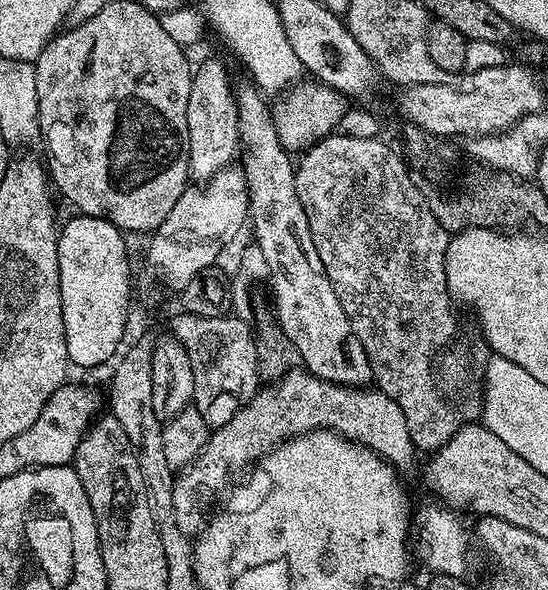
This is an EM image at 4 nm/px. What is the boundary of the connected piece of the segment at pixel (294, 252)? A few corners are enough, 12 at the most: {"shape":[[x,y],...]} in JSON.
{"shape":[[254,86],[238,88],[249,227],[273,314],[312,375],[371,362],[317,257],[296,164]]}

